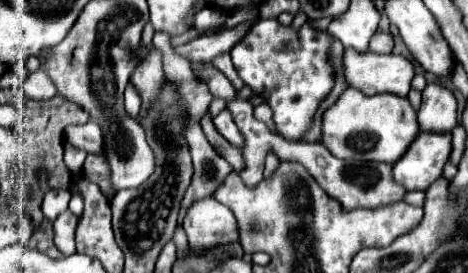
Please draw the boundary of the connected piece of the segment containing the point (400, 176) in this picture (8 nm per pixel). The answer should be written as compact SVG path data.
M420 133L394 165L394 179L408 191L424 191L438 177L452 151L452 133Z

